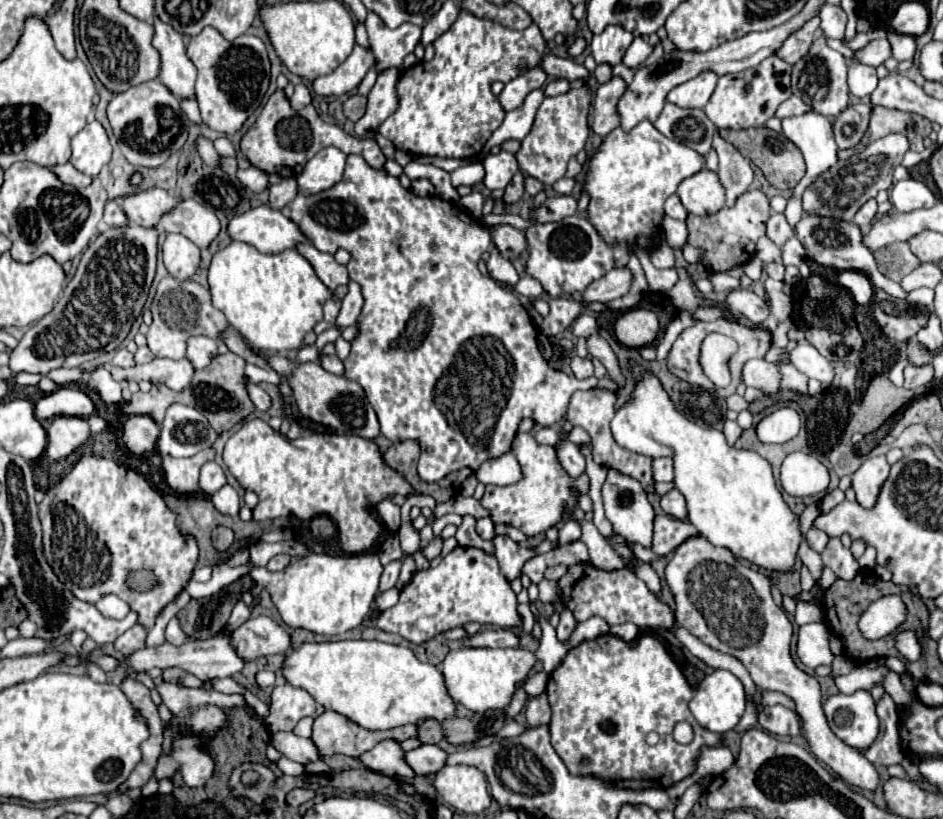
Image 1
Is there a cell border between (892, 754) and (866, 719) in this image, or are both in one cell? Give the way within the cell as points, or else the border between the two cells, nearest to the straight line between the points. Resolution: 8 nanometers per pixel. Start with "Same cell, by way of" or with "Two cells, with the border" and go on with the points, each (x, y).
Two cells, with the border (862, 753), (865, 752), (876, 741), (876, 738), (879, 734), (880, 719), (878, 718), (876, 712), (875, 703)

